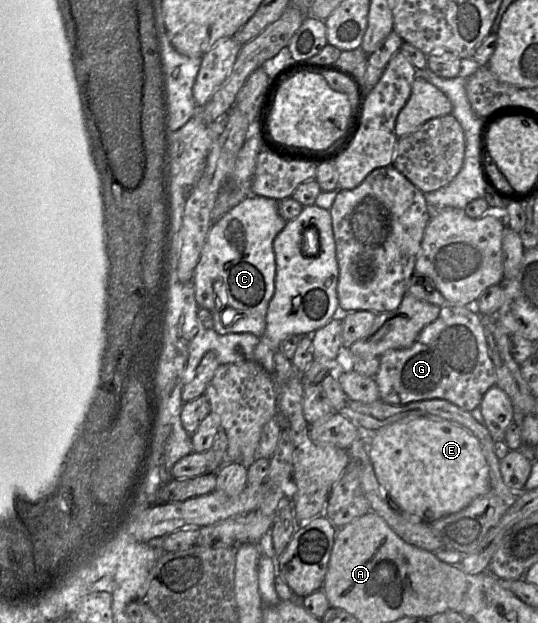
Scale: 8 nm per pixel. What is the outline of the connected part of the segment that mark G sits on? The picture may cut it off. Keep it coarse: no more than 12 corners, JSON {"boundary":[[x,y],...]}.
{"boundary":[[453,304],[380,356],[381,401],[472,412],[496,385],[481,315]]}

